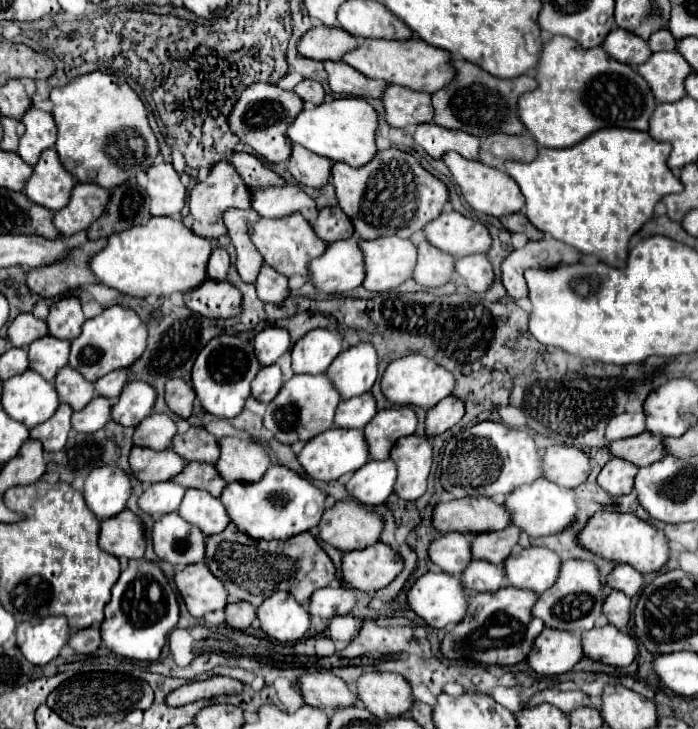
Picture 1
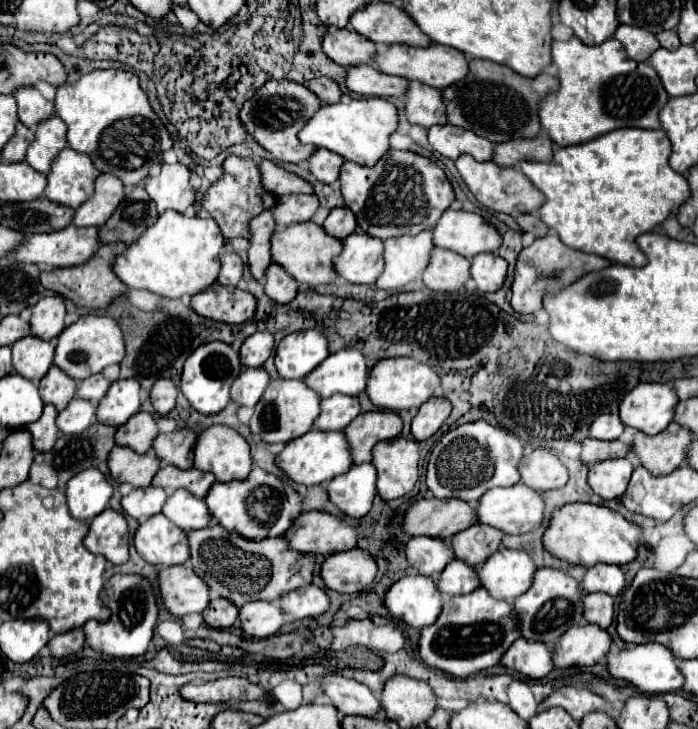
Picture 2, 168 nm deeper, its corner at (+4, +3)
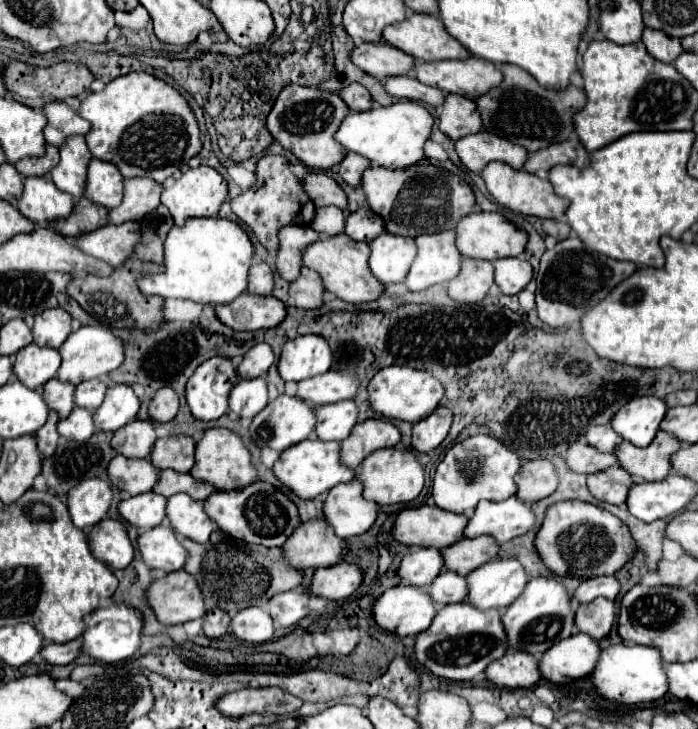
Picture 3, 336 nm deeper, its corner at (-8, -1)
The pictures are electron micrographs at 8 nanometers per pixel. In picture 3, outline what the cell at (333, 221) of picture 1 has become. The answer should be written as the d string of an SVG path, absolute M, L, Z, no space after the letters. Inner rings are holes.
M358 209L346 217L346 229L344 231L354 241L370 243L374 237L378 237L384 231L384 223L370 209Z

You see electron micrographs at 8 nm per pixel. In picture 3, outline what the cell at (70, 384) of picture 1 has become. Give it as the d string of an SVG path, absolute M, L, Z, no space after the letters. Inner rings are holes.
M56 377L50 383L46 383L42 389L44 389L42 395L44 395L48 407L58 411L60 419L66 419L70 415L70 411L74 409L74 391L76 391L76 387L68 381L60 381Z

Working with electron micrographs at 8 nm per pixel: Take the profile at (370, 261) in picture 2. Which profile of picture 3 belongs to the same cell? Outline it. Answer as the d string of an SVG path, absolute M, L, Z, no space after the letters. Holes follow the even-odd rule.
M382 233L370 243L370 271L380 283L402 283L416 255L414 239Z

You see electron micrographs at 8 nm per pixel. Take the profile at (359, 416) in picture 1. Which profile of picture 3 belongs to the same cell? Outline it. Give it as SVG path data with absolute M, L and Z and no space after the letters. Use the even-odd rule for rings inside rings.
M340 401L316 407L316 435L322 441L344 441L358 423L358 407L354 401Z

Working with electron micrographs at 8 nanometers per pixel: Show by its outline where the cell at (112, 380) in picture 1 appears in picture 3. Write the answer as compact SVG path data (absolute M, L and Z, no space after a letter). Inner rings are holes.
M92 379L92 381L84 381L76 387L74 393L74 401L78 403L78 407L96 411L96 407L100 407L100 403L104 401L106 395L106 385L100 379Z

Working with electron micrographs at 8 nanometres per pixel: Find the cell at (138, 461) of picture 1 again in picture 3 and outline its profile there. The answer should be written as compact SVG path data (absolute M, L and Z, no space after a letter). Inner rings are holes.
M116 455L108 465L110 481L128 495L140 495L154 489L160 479L160 469L154 467L150 459L128 459Z

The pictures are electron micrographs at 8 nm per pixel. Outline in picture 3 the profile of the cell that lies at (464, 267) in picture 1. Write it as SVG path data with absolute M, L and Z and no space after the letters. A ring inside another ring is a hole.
M498 259L494 263L494 283L504 295L520 293L532 279L532 267L526 259Z

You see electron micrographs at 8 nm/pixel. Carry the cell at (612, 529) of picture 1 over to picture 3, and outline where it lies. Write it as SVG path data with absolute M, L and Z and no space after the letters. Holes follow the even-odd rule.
M560 501L546 511L546 519L536 535L540 559L558 575L590 579L596 575L614 575L634 557L636 543L628 527L602 507L584 501Z

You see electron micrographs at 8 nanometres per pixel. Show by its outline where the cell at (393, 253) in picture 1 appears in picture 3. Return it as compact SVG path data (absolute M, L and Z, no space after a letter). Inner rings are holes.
M440 231L434 235L420 235L416 241L416 259L406 275L404 285L410 291L422 291L436 283L446 283L460 271L460 259L454 241L456 231Z

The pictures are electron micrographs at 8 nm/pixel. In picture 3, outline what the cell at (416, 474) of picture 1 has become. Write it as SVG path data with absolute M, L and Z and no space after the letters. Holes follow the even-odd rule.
M390 447L374 451L372 455L368 455L368 459L364 459L364 463L360 465L360 473L356 477L364 485L364 497L380 505L412 501L424 489L424 467L410 449Z

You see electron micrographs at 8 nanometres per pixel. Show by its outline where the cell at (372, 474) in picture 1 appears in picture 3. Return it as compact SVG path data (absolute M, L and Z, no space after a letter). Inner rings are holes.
M352 479L344 485L336 485L328 491L324 501L324 517L332 525L338 537L352 537L366 533L376 521L376 503L364 499L362 483Z

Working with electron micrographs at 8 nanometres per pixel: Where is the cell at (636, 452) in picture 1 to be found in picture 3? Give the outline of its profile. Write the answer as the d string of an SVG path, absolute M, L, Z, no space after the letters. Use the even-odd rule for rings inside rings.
M580 441L570 445L564 459L570 469L574 469L578 473L586 473L586 475L596 473L596 471L604 471L604 469L618 463L614 453L596 451L596 447L588 447L588 443L580 443Z

